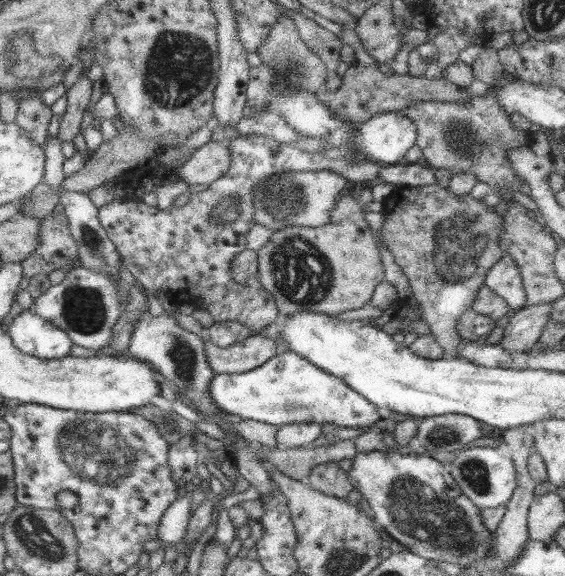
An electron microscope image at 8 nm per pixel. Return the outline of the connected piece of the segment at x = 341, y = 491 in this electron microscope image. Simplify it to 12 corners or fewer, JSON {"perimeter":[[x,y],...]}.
{"perimeter":[[338,462],[315,465],[306,483],[345,500],[354,486]]}

